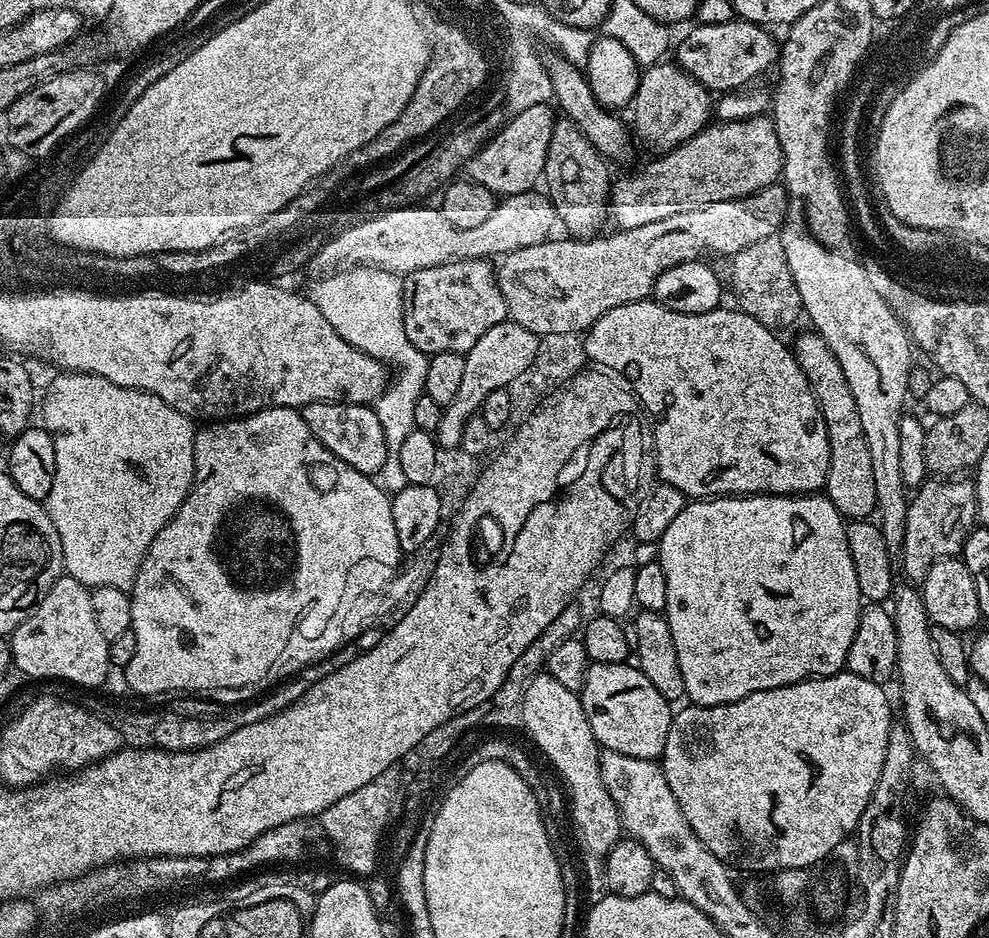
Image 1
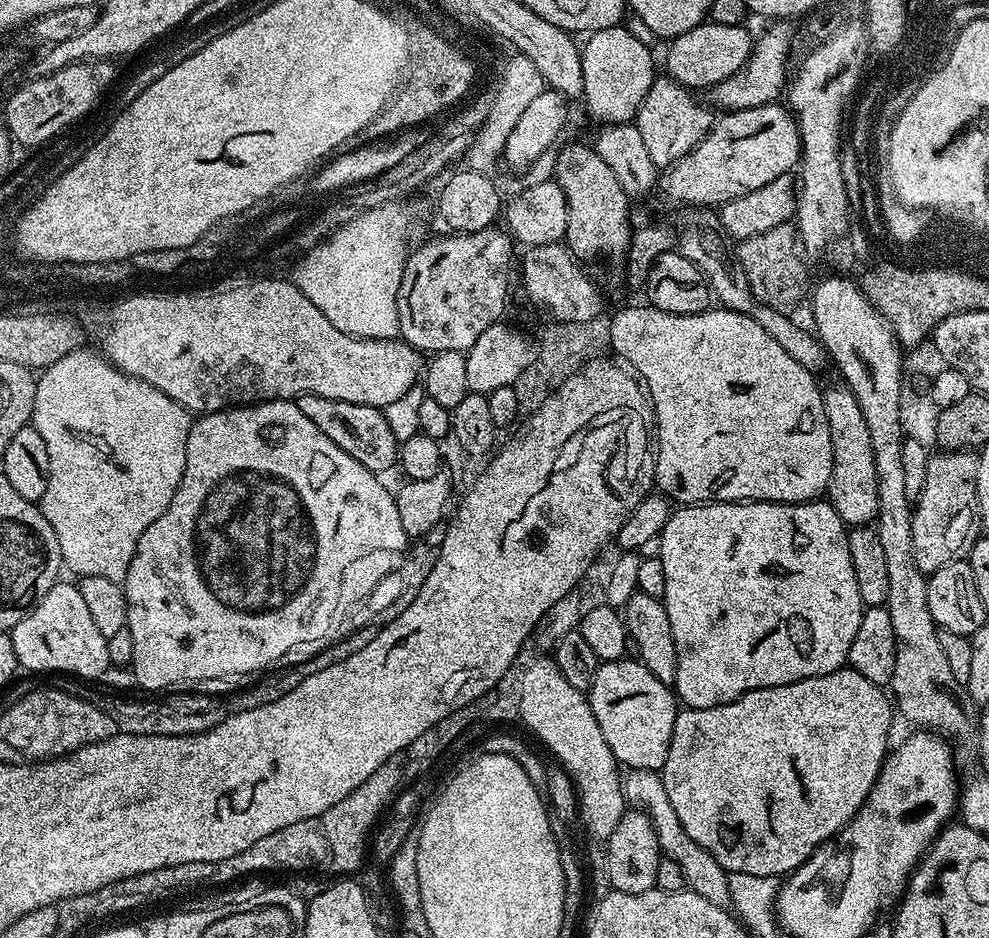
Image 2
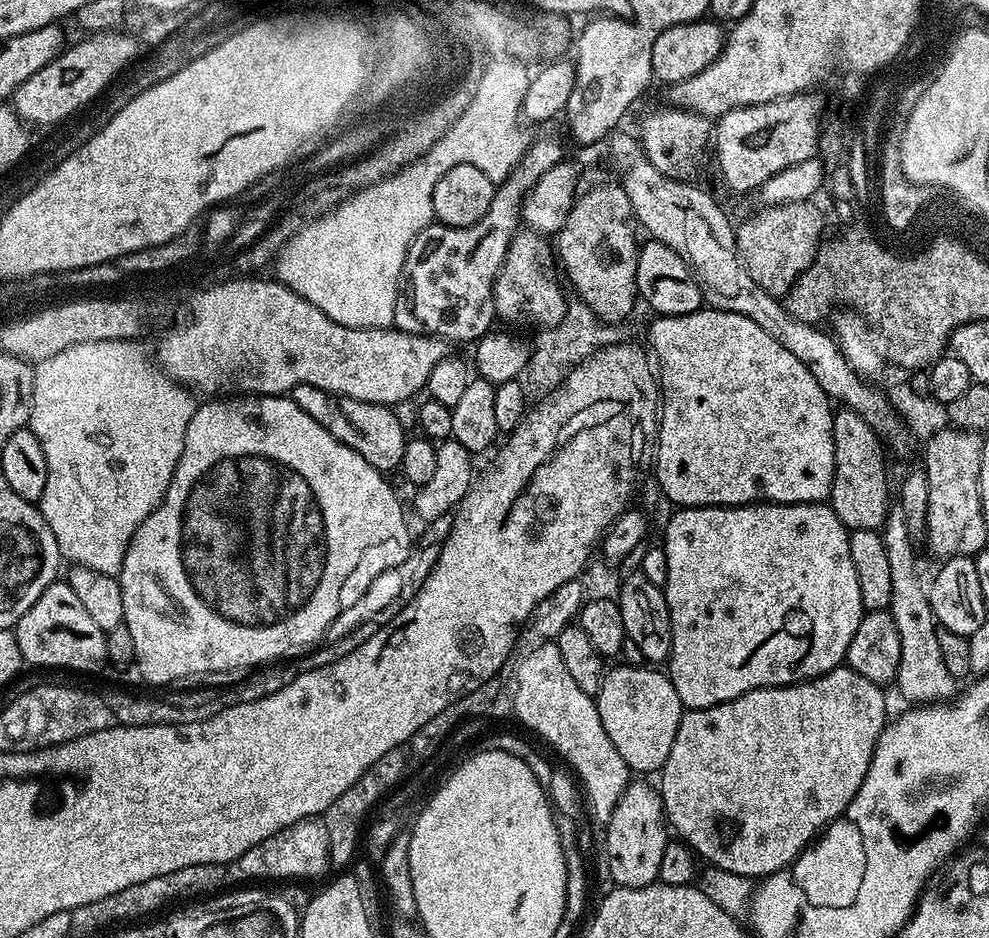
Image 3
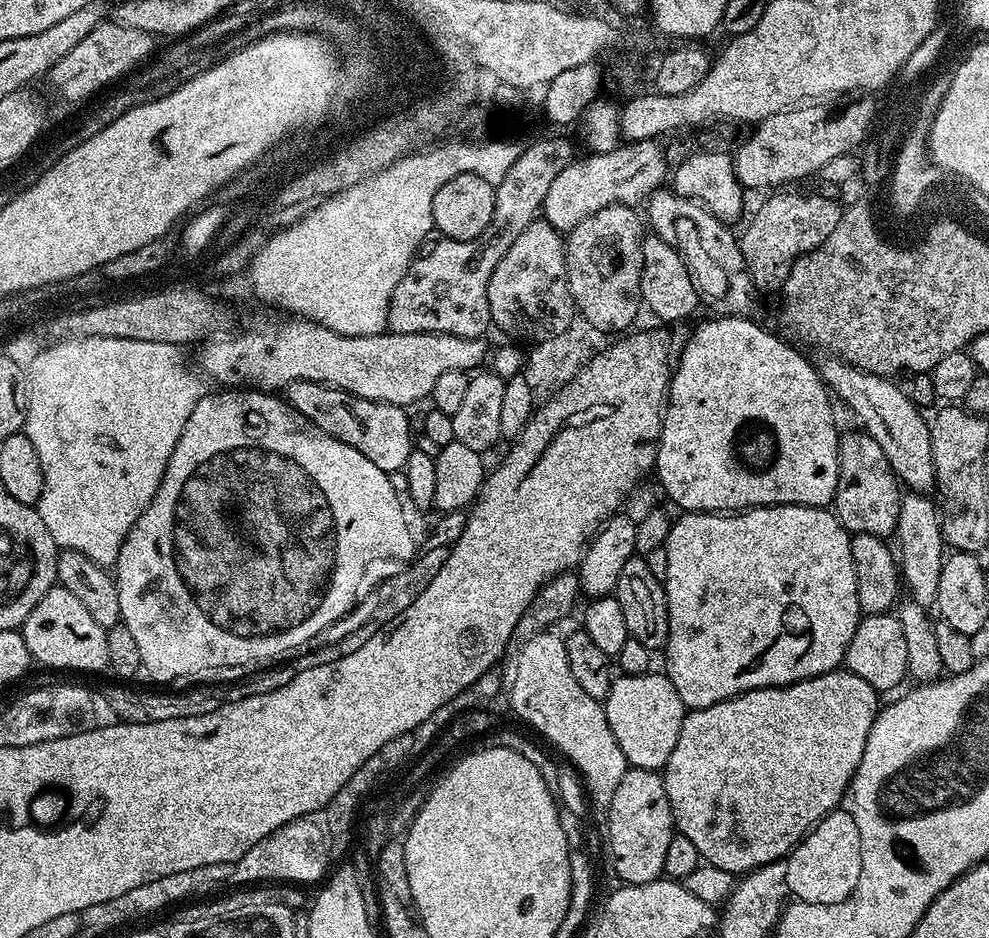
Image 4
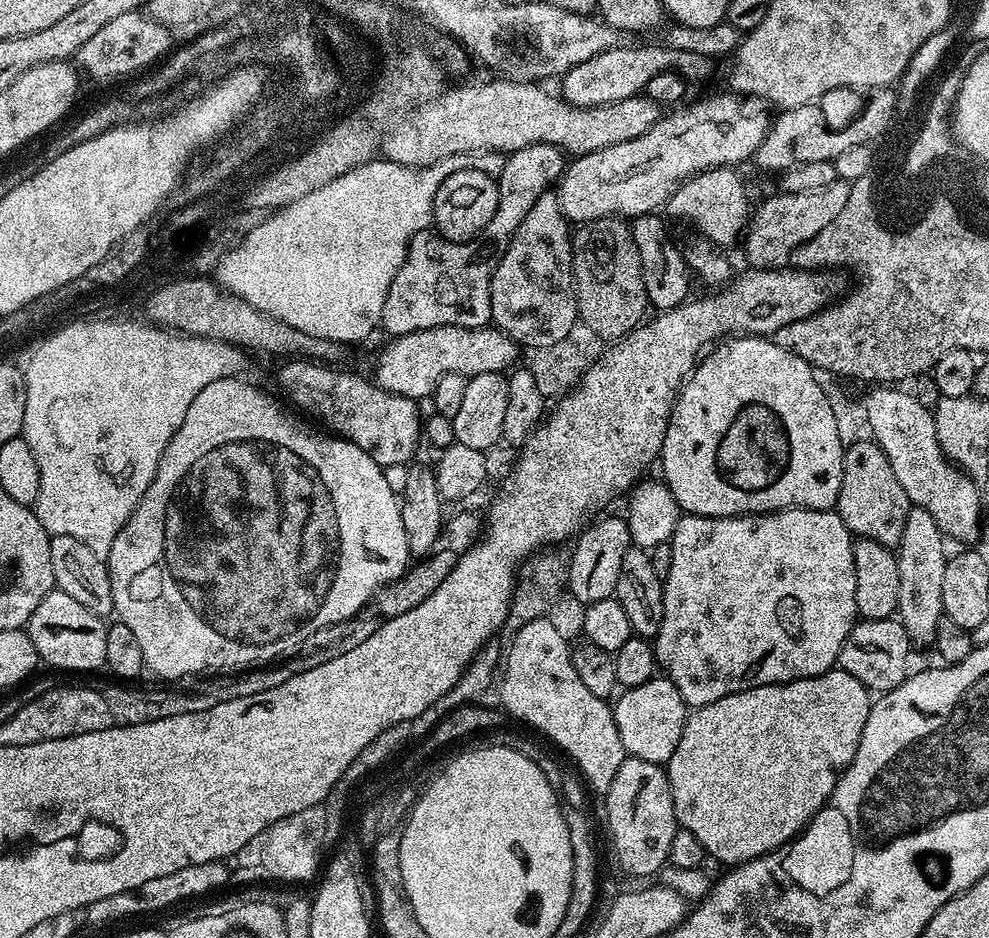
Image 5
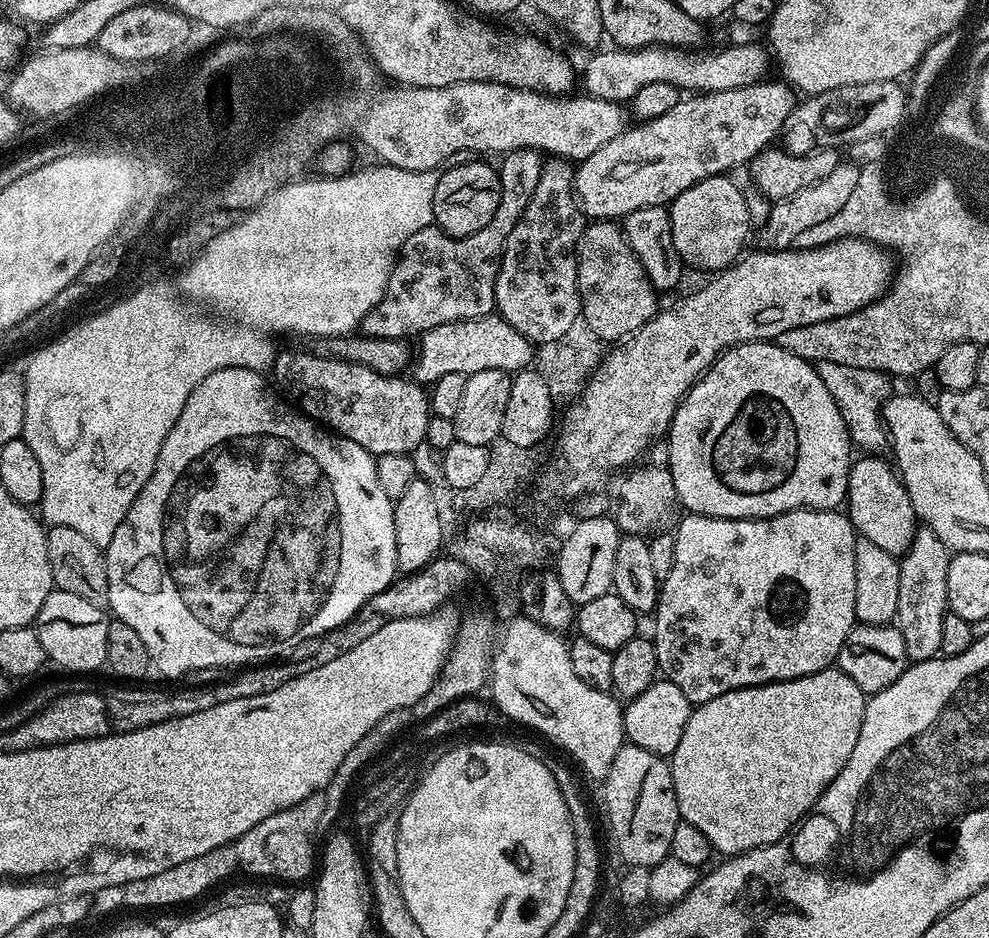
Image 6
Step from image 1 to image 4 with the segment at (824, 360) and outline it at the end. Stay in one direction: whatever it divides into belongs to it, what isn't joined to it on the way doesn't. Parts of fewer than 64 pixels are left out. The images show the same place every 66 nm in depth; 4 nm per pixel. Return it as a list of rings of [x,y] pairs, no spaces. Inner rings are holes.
[[[863,430],[844,432],[838,446],[838,486],[834,511],[840,525],[852,534],[874,534],[888,538],[898,526],[898,510],[902,499],[902,484],[896,479],[882,446]]]

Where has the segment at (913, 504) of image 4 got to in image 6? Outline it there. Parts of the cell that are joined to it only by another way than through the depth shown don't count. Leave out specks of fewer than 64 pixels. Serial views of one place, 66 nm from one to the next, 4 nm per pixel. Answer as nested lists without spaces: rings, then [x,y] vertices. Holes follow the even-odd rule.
[[[927,526],[917,527],[910,542],[910,550],[899,557],[898,614],[894,624],[900,629],[902,642],[906,642],[909,661],[930,660],[941,655],[942,618],[948,611],[946,598],[946,570],[950,566],[950,550]]]

